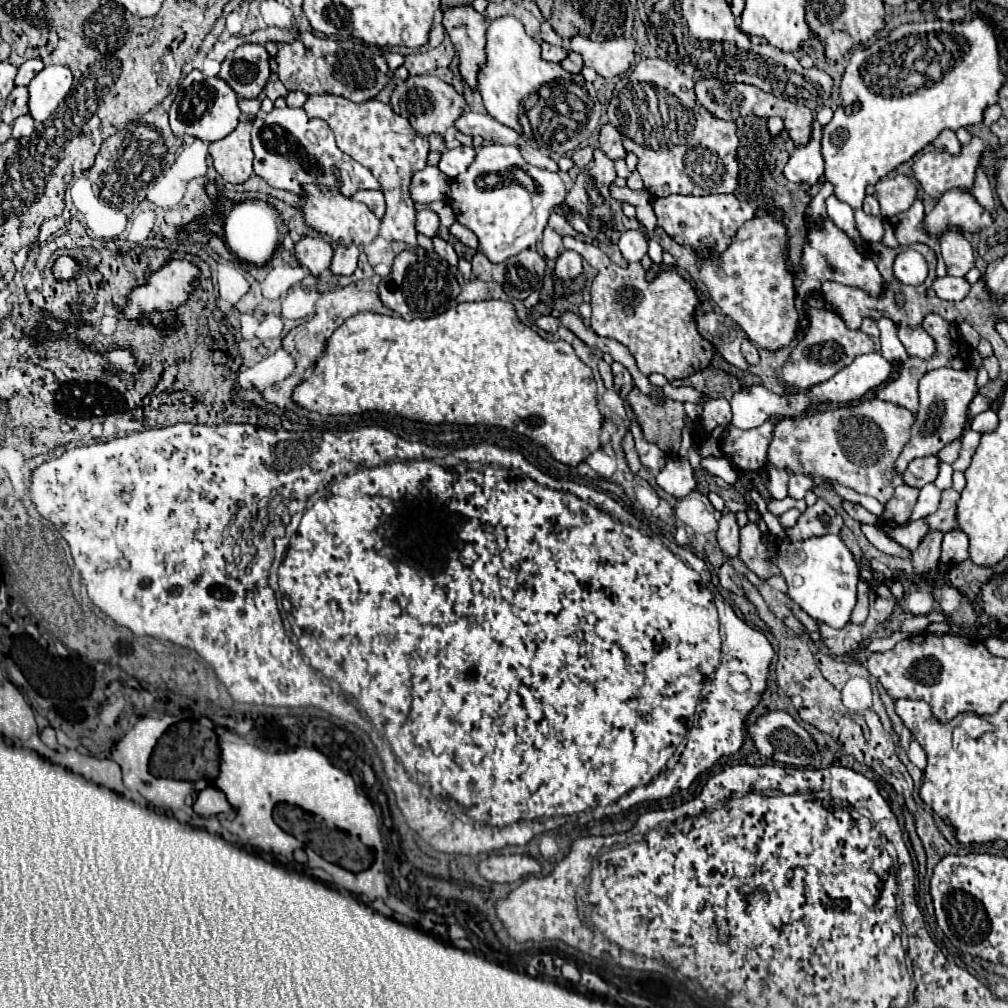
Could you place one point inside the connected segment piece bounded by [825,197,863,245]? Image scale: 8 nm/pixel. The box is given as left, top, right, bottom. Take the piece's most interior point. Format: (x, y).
(841, 214)

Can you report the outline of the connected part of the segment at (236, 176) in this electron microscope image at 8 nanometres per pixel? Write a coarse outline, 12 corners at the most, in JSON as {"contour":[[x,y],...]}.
{"contour":[[251,123],[209,145],[215,171],[229,183],[253,173]]}

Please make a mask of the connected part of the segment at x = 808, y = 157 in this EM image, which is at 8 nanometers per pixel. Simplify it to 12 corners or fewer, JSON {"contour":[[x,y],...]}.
{"contour":[[821,125],[797,147],[783,177],[817,185],[823,175]]}

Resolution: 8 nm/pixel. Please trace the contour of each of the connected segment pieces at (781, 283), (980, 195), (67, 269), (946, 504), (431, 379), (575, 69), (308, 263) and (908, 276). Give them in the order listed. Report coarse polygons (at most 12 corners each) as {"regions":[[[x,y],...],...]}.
{"regions":[[[783,211],[701,263],[711,299],[763,349],[791,343]],[[977,171],[973,197],[995,221],[997,207],[989,179]],[[59,257],[53,267],[57,279],[71,279],[79,265],[71,257]],[[955,489],[943,491],[939,509],[927,517],[929,529],[947,533],[955,527]],[[509,301],[357,313],[291,397],[495,425],[569,467],[591,369]],[[569,53],[561,67],[569,73],[579,73],[583,61],[579,53]],[[323,237],[295,243],[299,265],[313,277],[329,269],[333,249]],[[903,251],[894,261],[895,279],[921,285],[927,263],[917,251]]]}

